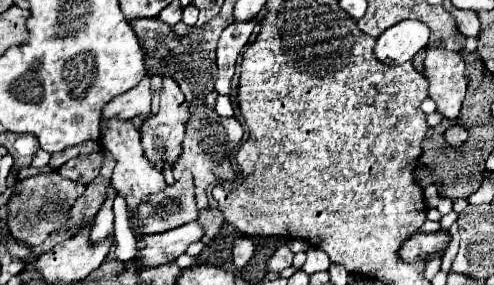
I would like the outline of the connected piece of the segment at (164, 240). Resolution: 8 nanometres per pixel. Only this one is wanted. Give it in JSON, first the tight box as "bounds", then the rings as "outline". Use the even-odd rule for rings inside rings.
{"bounds":[136,221,206,269],"outline":[[[192,221],[192,223],[186,223],[182,227],[164,231],[164,233],[148,235],[148,237],[144,237],[146,247],[142,251],[138,251],[136,261],[140,263],[140,269],[170,263],[178,255],[186,253],[190,243],[200,241],[204,237],[204,233],[206,233],[204,227],[198,221]]]}

